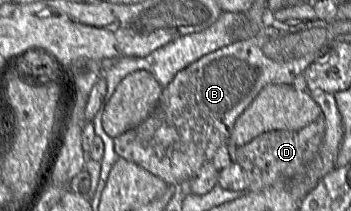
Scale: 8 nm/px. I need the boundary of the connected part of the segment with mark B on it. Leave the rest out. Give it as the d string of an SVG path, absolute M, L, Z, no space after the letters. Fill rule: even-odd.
M265 25L259 32L258 34L256 34L254 37L249 38L249 39L245 39L245 40L240 40L240 41L235 41L225 47L222 47L214 52L211 52L207 55L202 56L201 58L199 58L197 61L193 62L192 64L190 64L189 66L185 67L184 69L180 70L179 72L177 72L177 74L174 76L174 78L172 79L172 81L162 89L162 93L161 96L159 98L159 101L156 105L156 107L154 108L154 110L152 111L152 113L142 122L140 123L138 126L136 126L135 128L132 128L126 132L124 132L123 134L113 138L113 142L114 142L114 150L117 153L117 155L121 158L124 158L125 160L131 161L133 163L138 164L139 166L141 166L142 168L144 168L145 170L147 170L148 172L150 172L151 174L159 177L160 179L162 179L163 181L165 181L168 185L179 185L179 184L187 184L192 178L193 176L198 172L198 170L201 168L201 166L205 163L205 162L210 162L212 160L212 158L214 157L216 151L218 150L218 148L228 139L230 139L230 134L231 131L233 129L233 126L235 124L236 119L243 113L243 111L252 103L252 101L255 99L255 97L259 94L259 92L267 85L269 84L283 84L283 85L291 85L293 80L295 79L296 76L302 74L304 72L304 70L311 64L313 63L318 57L320 57L325 50L320 50L320 51L316 51L314 53L310 53L308 55L305 55L301 58L298 59L294 59L288 62L283 62L283 63L278 63L275 62L269 58L267 58L261 48L269 41L274 40L274 39L278 39L282 36L284 36L287 33L293 33L293 32L286 32L284 30L280 30L279 28L276 28L274 25Z

